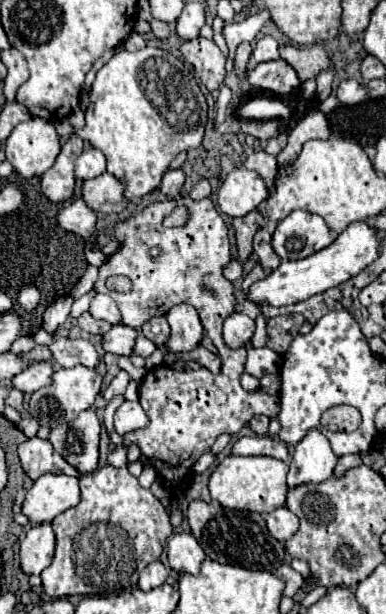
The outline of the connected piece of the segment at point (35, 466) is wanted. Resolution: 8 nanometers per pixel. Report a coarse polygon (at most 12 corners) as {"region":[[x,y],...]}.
{"region":[[27,438],[19,462],[31,480],[45,472],[79,476],[49,440]]}

